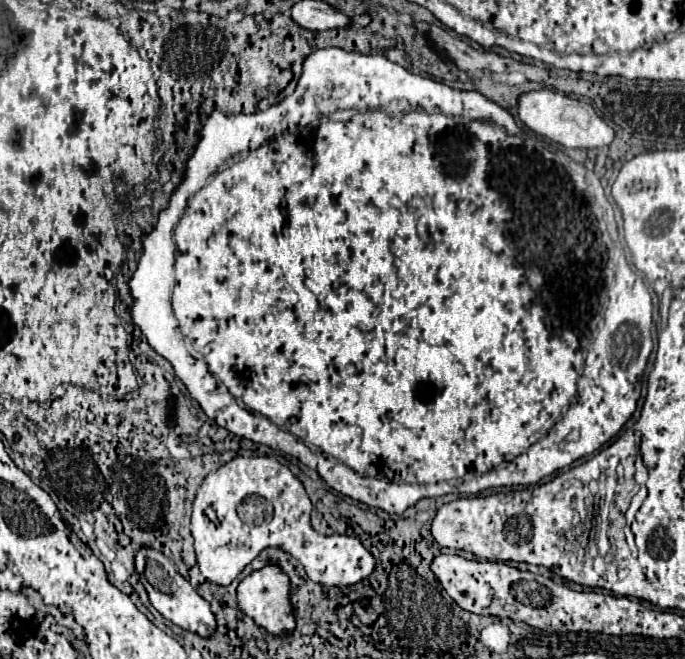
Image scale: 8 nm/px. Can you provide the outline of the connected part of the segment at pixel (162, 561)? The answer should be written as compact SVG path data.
M142 547L136 555L136 573L142 581L142 585L146 587L148 595L150 595L150 601L154 605L154 609L166 617L168 621L172 621L174 625L186 629L186 631L192 631L192 633L198 633L200 637L212 637L214 631L216 631L216 615L212 613L210 609L210 603L206 599L202 599L196 589L176 571L176 565L166 557L162 555L160 551L154 551L154 549L148 549L148 547Z

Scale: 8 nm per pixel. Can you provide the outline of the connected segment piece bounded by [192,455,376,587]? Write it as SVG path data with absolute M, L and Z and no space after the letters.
M275 456L234 457L204 479L194 499L192 535L200 573L216 585L230 585L262 549L278 545L296 557L307 576L320 585L348 587L368 579L376 567L372 553L356 537L316 533L310 525L310 511L312 505L302 483Z

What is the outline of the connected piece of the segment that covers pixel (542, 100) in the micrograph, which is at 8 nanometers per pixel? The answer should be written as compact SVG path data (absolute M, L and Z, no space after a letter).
M538 89L538 91L522 93L518 97L518 117L534 133L544 135L564 147L596 149L596 147L610 145L614 139L612 127L594 113L590 103L570 99L568 95L552 91L552 89Z

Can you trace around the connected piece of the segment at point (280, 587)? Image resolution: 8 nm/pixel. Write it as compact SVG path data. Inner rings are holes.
M264 565L258 571L252 571L248 577L240 581L236 587L236 601L244 615L252 617L254 623L262 629L266 629L270 635L292 635L296 629L296 617L292 613L292 589L290 589L290 577L280 569L280 565Z

